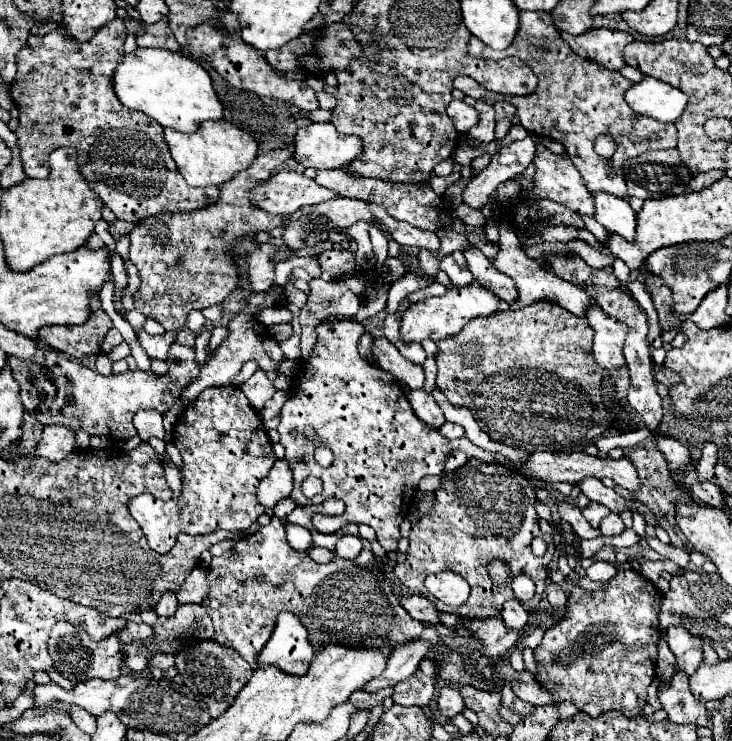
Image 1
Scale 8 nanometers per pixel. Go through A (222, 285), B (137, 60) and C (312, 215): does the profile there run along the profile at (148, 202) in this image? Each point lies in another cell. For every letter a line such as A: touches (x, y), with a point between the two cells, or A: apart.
A: touches (183, 211)
B: touches (125, 104)
C: apart

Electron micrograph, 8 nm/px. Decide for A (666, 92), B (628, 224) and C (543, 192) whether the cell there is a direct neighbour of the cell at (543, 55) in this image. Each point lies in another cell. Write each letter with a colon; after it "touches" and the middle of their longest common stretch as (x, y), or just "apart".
A: touches (642, 115)
B: touches (609, 193)
C: touches (579, 173)

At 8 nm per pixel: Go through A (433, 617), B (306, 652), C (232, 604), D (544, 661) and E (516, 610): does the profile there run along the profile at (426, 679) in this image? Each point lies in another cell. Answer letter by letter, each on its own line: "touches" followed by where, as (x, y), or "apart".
A: apart
B: apart
C: touches (433, 658)
D: apart
E: apart

